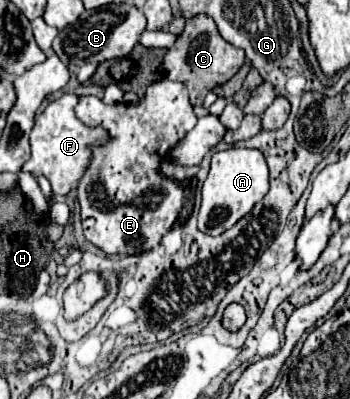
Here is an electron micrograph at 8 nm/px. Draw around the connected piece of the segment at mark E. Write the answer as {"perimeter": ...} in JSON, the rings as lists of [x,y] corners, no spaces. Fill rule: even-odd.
{"perimeter":[[[168,78],[154,82],[140,106],[108,106],[96,96],[84,96],[76,106],[76,116],[88,126],[104,126],[112,138],[108,146],[94,148],[92,162],[78,184],[84,236],[106,254],[130,256],[154,248],[182,208],[180,182],[160,176],[156,168],[178,140],[196,126],[198,118],[192,112],[186,86]]]}

